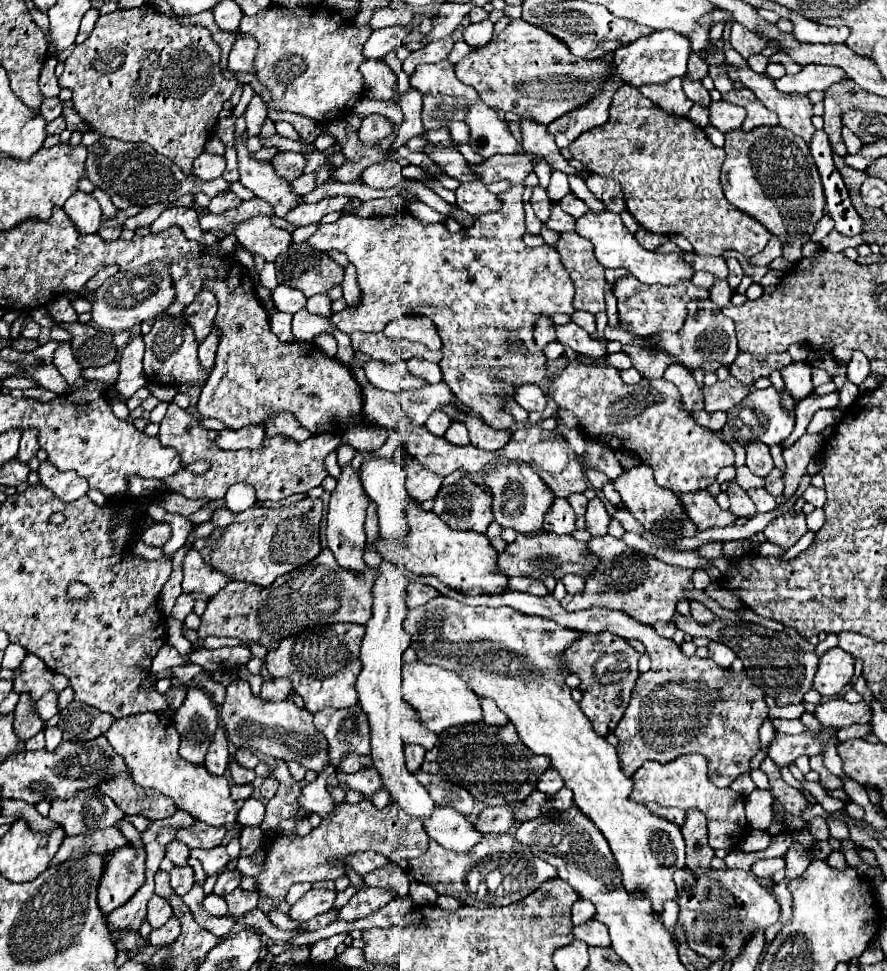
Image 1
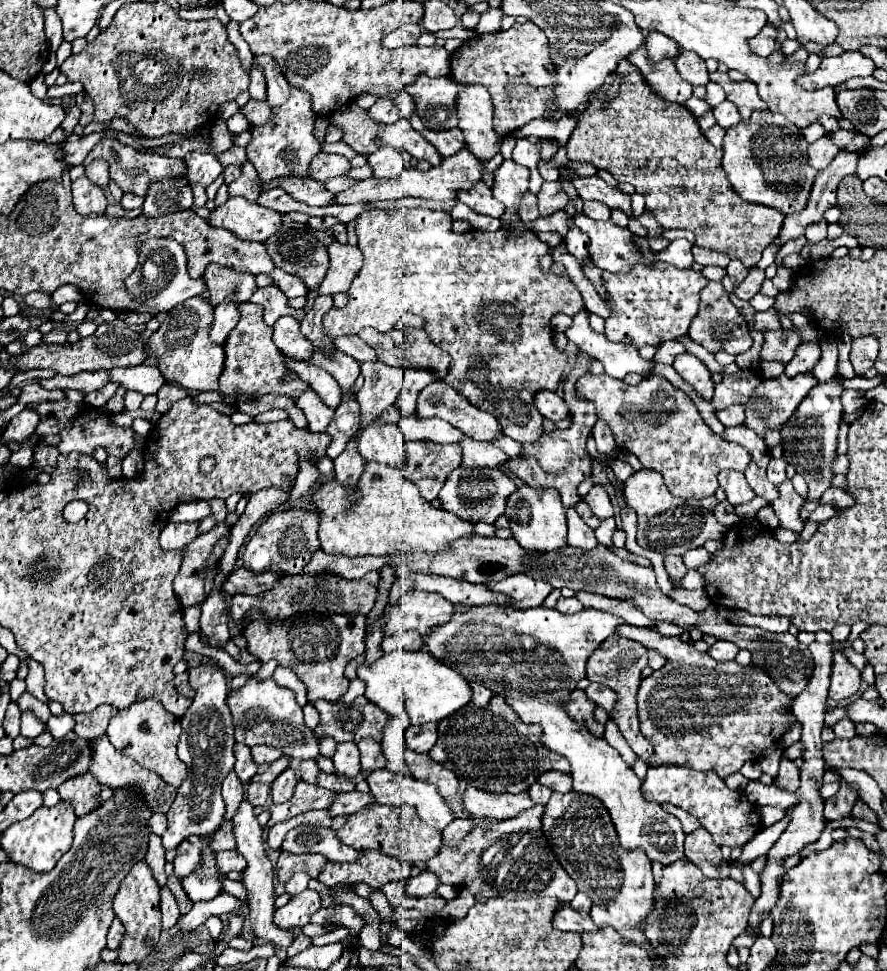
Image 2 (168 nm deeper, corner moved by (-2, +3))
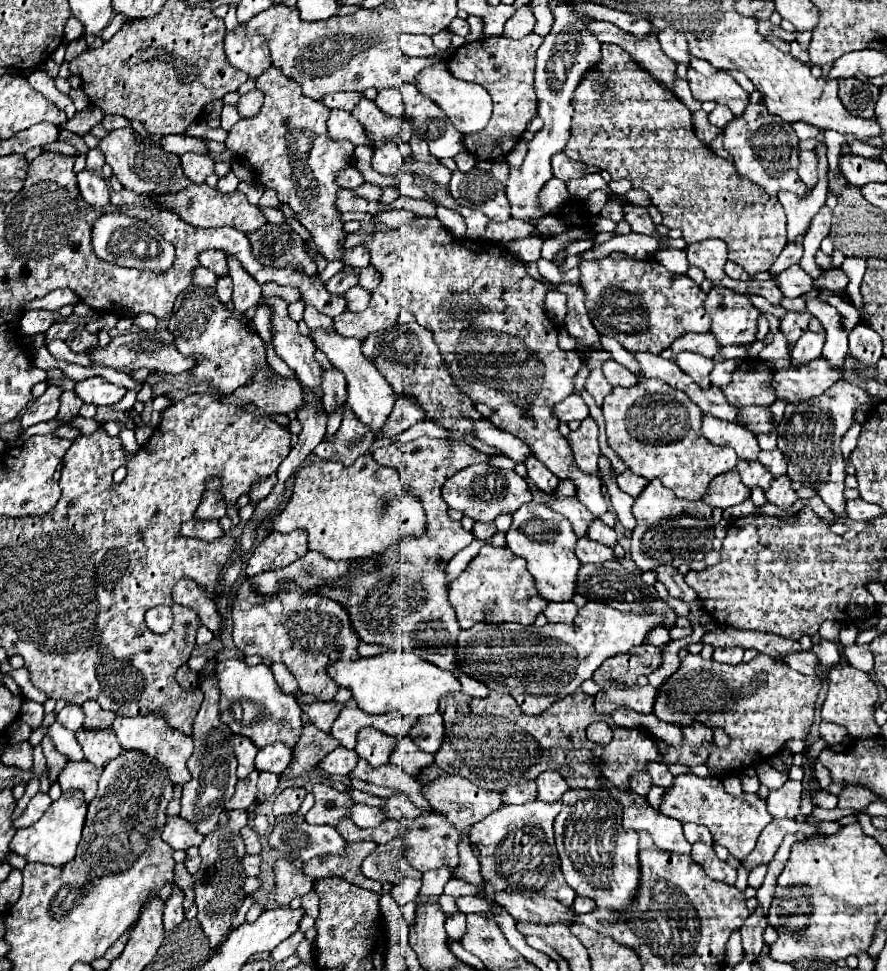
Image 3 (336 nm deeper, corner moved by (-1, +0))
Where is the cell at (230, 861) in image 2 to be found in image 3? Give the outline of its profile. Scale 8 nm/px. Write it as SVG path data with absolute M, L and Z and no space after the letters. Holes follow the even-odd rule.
M244 856L242 866L248 876L258 876L260 874L260 856Z

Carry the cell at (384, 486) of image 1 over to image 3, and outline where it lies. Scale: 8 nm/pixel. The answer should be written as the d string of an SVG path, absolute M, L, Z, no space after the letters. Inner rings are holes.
M312 330L312 338L316 342L316 346L328 356L328 360L342 370L342 374L346 376L346 384L348 384L348 398L346 398L346 406L354 412L354 416L358 416L358 420L362 424L366 424L374 436L380 434L382 424L386 424L392 408L394 408L394 390L390 388L390 384L386 382L386 378L374 368L374 362L370 358L366 358L360 350L360 340L354 338L342 338L340 334L326 334L324 330Z

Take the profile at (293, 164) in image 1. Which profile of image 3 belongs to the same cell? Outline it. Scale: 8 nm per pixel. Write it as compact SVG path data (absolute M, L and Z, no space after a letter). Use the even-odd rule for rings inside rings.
M354 166L344 168L342 172L338 172L336 180L338 180L338 186L340 186L340 188L350 188L350 190L356 188L356 186L360 186L360 184L364 184L362 174L360 174Z

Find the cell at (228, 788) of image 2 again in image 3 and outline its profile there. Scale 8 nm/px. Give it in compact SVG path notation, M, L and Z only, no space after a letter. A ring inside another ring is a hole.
M228 810L220 816L218 828L208 836L204 836L204 842L198 846L202 864L200 870L194 874L194 896L196 896L194 902L198 906L196 918L202 924L212 948L218 946L218 942L222 940L222 936L230 926L230 918L246 898L242 890L246 874L240 864L240 858L244 856L244 842L240 838L240 828L246 826L246 822L248 822L246 810Z

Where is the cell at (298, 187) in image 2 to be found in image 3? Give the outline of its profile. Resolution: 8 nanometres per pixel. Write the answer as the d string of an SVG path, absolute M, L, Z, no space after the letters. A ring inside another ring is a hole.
M338 190L338 210L340 212L370 212L370 214L380 214L386 210L386 206L382 202L370 202L364 200L360 196L356 196L352 190Z

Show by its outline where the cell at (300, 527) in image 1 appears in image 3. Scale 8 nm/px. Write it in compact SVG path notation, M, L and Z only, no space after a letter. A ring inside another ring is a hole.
M294 530L294 532L270 532L252 552L246 574L256 576L266 570L278 570L294 560L302 558L308 552L306 544L306 532Z

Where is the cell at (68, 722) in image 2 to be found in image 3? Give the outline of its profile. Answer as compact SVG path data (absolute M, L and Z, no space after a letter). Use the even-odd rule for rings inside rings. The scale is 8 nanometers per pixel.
M66 704L58 716L56 716L56 722L62 724L66 730L80 730L82 728L82 722L84 722L84 712L80 706L74 706L74 704Z

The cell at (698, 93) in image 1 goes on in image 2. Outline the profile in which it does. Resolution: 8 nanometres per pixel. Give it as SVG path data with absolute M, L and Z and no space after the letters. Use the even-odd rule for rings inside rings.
M681 49L679 55L675 57L675 67L683 79L687 79L691 85L707 85L709 83L709 73L705 67L705 61L695 53Z

